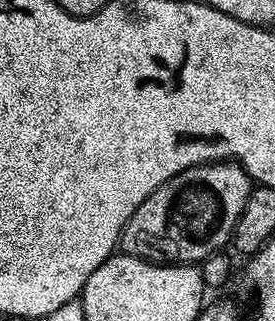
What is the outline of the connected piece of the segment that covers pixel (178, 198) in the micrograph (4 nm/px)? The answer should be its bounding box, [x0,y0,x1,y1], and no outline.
[119,162,255,262]

